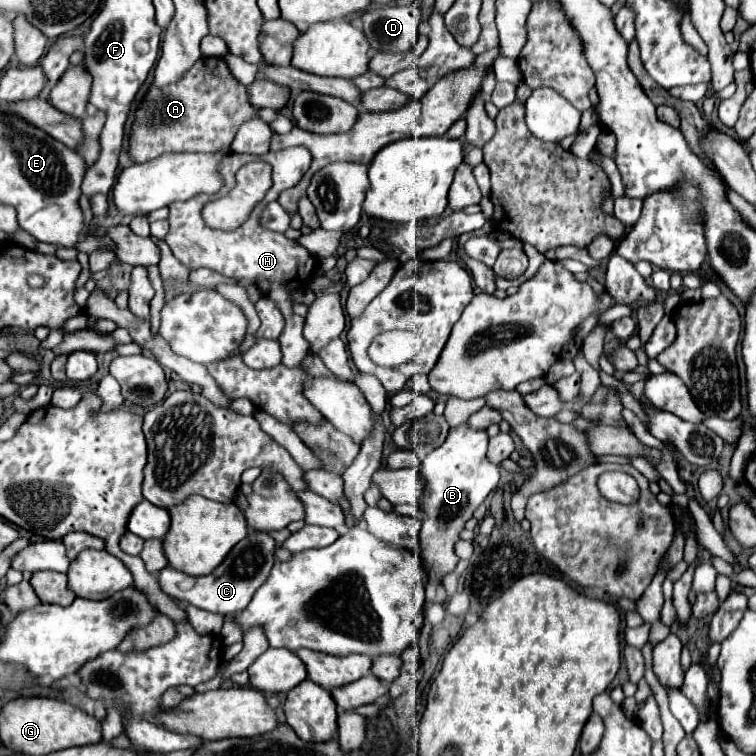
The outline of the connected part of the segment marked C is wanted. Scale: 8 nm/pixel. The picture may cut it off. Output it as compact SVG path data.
M253 529L245 537L245 541L237 543L229 557L209 575L203 577L191 577L183 571L177 571L173 567L165 567L159 571L159 587L163 593L167 593L175 601L187 601L199 609L219 613L219 615L237 615L241 613L253 599L253 593L261 587L261 581L269 575L269 569L273 567L275 541L267 533L255 533Z

